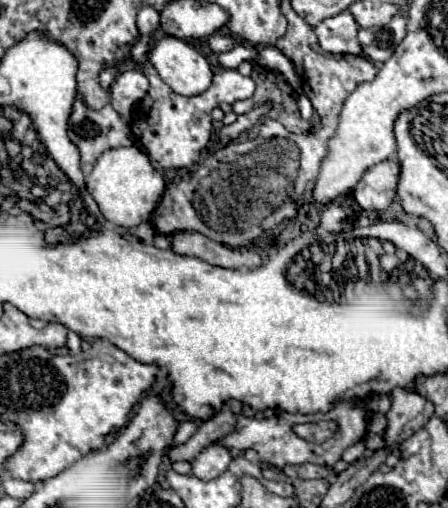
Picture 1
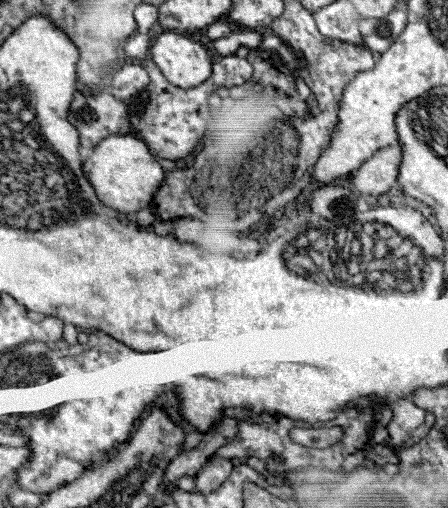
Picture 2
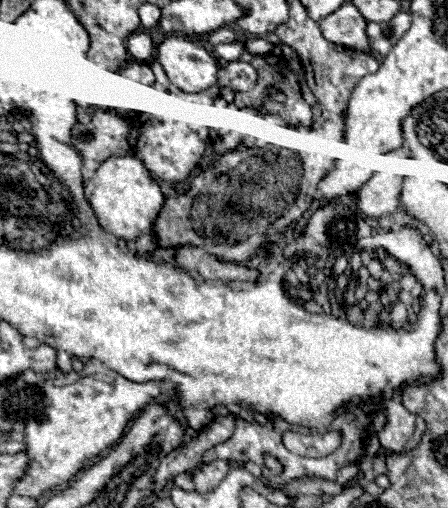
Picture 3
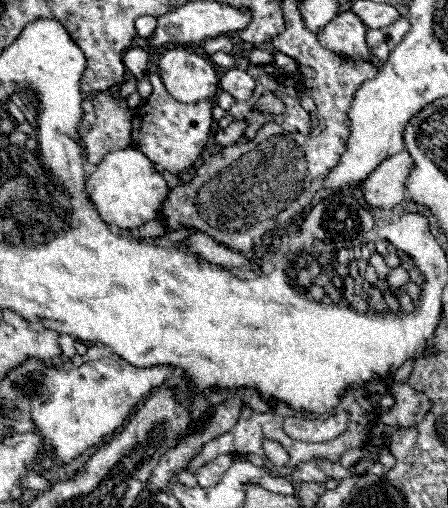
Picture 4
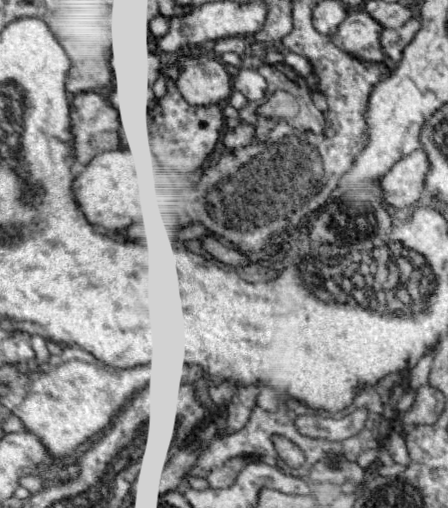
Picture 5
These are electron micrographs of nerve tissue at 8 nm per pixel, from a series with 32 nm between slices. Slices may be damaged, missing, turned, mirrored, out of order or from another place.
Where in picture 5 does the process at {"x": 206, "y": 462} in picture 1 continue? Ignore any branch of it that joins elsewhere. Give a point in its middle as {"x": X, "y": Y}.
{"x": 223, "y": 478}

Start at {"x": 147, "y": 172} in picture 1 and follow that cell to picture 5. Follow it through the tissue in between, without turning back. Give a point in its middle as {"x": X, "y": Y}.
{"x": 118, "y": 192}

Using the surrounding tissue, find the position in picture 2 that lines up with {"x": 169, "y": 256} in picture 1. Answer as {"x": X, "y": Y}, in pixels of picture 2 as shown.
{"x": 167, "y": 243}

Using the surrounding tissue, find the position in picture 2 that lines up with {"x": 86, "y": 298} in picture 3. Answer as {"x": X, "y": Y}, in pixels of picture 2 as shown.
{"x": 88, "y": 271}

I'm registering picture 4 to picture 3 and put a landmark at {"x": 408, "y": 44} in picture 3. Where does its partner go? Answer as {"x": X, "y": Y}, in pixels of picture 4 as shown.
{"x": 406, "y": 50}

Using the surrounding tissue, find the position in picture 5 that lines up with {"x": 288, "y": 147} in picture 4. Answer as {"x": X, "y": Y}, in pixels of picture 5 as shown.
{"x": 302, "y": 147}

